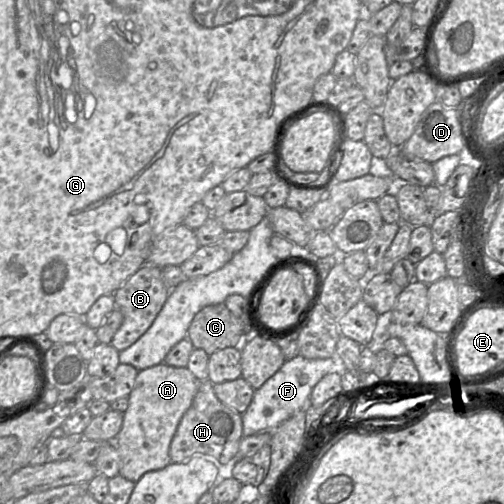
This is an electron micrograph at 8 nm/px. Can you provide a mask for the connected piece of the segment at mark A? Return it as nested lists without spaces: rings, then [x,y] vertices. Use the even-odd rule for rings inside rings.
[[[164,362],[138,372],[128,396],[128,408],[123,413],[122,427],[114,439],[122,477],[136,483],[145,473],[163,469],[171,463],[170,444],[200,382],[187,367],[172,367]]]

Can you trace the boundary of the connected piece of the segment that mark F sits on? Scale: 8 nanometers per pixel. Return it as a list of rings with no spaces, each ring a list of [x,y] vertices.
[[[301,355],[285,360],[281,368],[260,388],[242,415],[243,436],[251,436],[260,431],[274,431],[281,423],[299,410],[304,410],[315,385],[328,373],[340,369],[336,357],[307,359]]]

